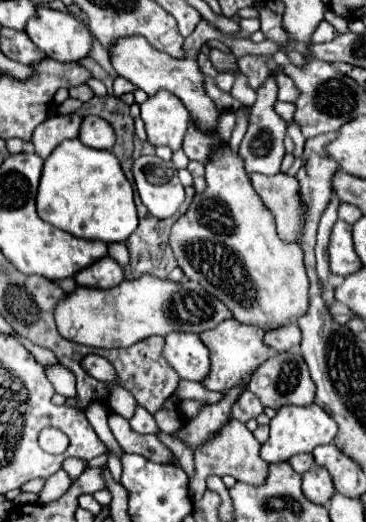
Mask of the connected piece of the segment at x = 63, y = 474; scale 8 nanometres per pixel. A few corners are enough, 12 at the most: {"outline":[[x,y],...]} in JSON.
{"outline":[[58,470],[46,480],[40,502],[60,498],[68,490],[66,470]]}

